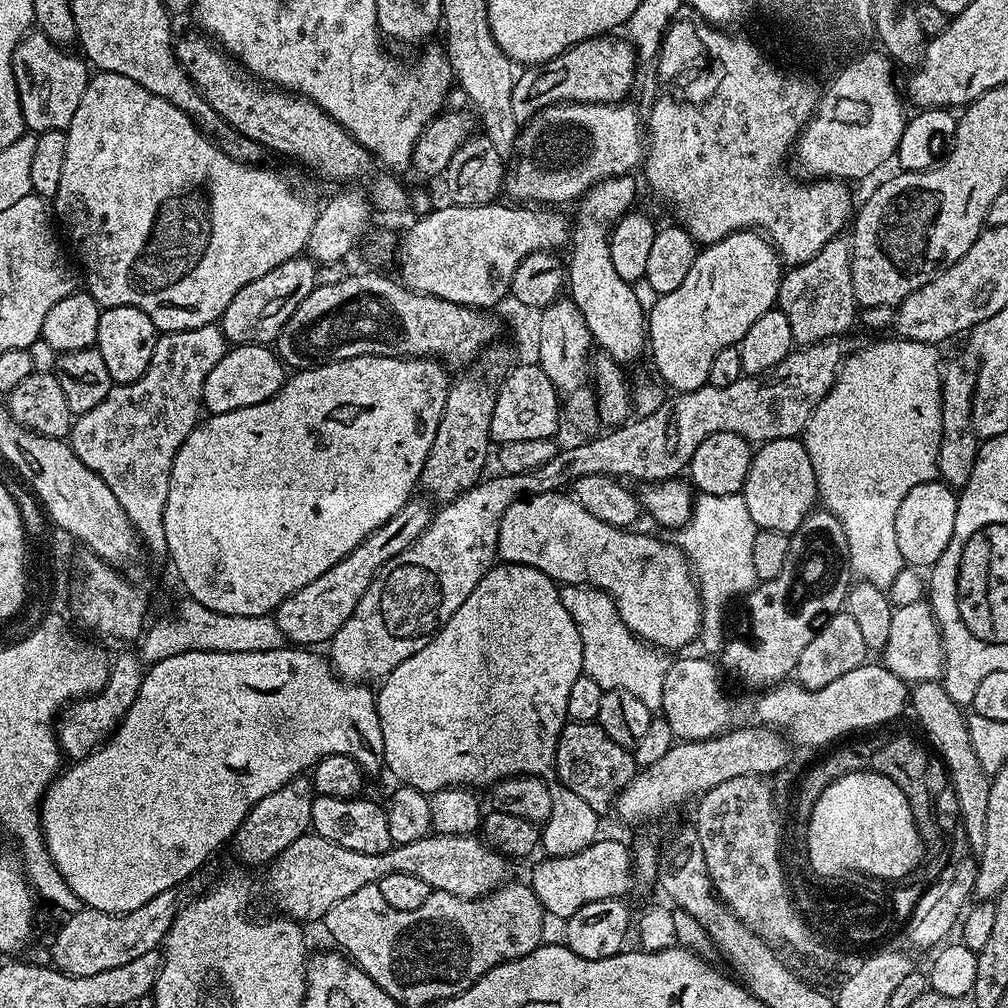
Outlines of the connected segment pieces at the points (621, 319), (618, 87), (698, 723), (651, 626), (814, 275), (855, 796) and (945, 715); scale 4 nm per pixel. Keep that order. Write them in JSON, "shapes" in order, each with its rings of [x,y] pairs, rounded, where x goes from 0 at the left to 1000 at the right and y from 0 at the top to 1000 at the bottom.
{"shapes":[[[[627,173],[601,177],[575,195],[575,207],[571,210],[571,218],[569,214],[569,227],[565,234],[567,251],[562,254],[562,286],[565,297],[579,313],[587,336],[598,352],[616,363],[624,363],[641,349],[641,312],[637,304],[633,304],[627,283],[613,276],[609,269],[603,243],[608,221],[630,203],[627,201],[631,198],[631,177]]],[[[600,34],[590,36],[584,40],[578,40],[563,48],[558,54],[554,54],[543,63],[532,66],[524,65],[512,76],[512,83],[508,87],[508,104],[510,105],[510,117],[517,121],[524,120],[530,113],[534,113],[539,107],[545,107],[548,103],[614,103],[619,95],[627,87],[627,82],[632,82],[631,63],[633,57],[631,49],[627,47],[626,40],[615,34]]],[[[694,651],[668,654],[663,660],[661,681],[657,681],[658,713],[662,714],[668,731],[676,735],[705,734],[723,721],[722,694],[718,691],[718,679],[714,676],[715,664],[707,656],[706,660],[704,656],[697,655],[702,653]]],[[[559,487],[535,488],[532,492],[510,497],[498,510],[492,546],[499,559],[526,562],[552,576],[553,580],[594,583],[603,588],[617,617],[648,643],[679,643],[694,630],[694,581],[688,564],[670,539],[658,540],[631,527],[610,524],[597,518],[597,514],[589,514],[585,506]]],[[[840,233],[827,235],[804,260],[783,265],[774,275],[770,301],[784,315],[784,331],[791,342],[812,341],[833,335],[851,317],[851,303],[845,283],[845,240]]],[[[856,764],[833,771],[819,784],[815,792],[808,796],[808,804],[800,814],[802,821],[802,854],[804,861],[813,861],[815,865],[837,865],[837,861],[861,862],[862,865],[891,867],[900,869],[909,861],[915,846],[912,825],[904,810],[900,790],[875,767]]],[[[917,675],[908,680],[903,687],[903,706],[904,702],[914,724],[917,725],[916,733],[923,739],[926,747],[929,745],[933,749],[933,754],[944,773],[944,786],[948,789],[948,802],[952,805],[952,817],[956,820],[956,829],[964,840],[963,844],[970,847],[978,831],[978,808],[984,801],[980,779],[982,770],[976,765],[974,756],[970,756],[970,748],[966,748],[957,703],[948,698],[946,692],[942,692],[942,688],[938,688],[933,675]]]]}

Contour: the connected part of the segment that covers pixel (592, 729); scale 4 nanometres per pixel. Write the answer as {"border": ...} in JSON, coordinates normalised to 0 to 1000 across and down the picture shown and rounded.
{"border":[[[564,716],[560,719],[552,741],[550,770],[555,777],[573,788],[586,803],[594,808],[606,807],[611,789],[627,775],[632,765],[630,749],[624,743],[613,740],[613,736],[609,736],[609,732],[605,732],[594,718]]]}

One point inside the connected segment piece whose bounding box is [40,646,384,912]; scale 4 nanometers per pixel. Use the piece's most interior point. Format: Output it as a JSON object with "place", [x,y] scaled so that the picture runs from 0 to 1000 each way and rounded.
{"place":[208,728]}

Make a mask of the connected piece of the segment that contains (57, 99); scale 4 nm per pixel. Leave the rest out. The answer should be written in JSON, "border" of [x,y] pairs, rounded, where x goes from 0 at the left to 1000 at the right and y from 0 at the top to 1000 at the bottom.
{"border":[[[39,30],[29,31],[14,50],[12,68],[20,94],[22,117],[25,128],[33,132],[64,130],[69,125],[69,117],[73,117],[73,109],[77,109],[77,101],[81,101],[81,93],[85,93],[88,64],[74,51],[67,51],[71,50],[54,43]]]}

